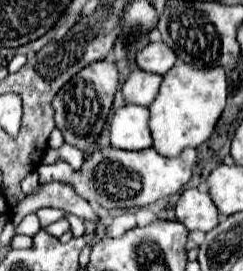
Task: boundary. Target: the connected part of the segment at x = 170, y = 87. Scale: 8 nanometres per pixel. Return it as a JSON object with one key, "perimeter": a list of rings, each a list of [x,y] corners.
{"perimeter":[[[177,62],[165,76],[157,98],[149,106],[149,130],[153,148],[161,156],[177,156],[183,148],[203,144],[215,130],[215,124],[227,102],[227,76],[221,68],[197,70]]]}

